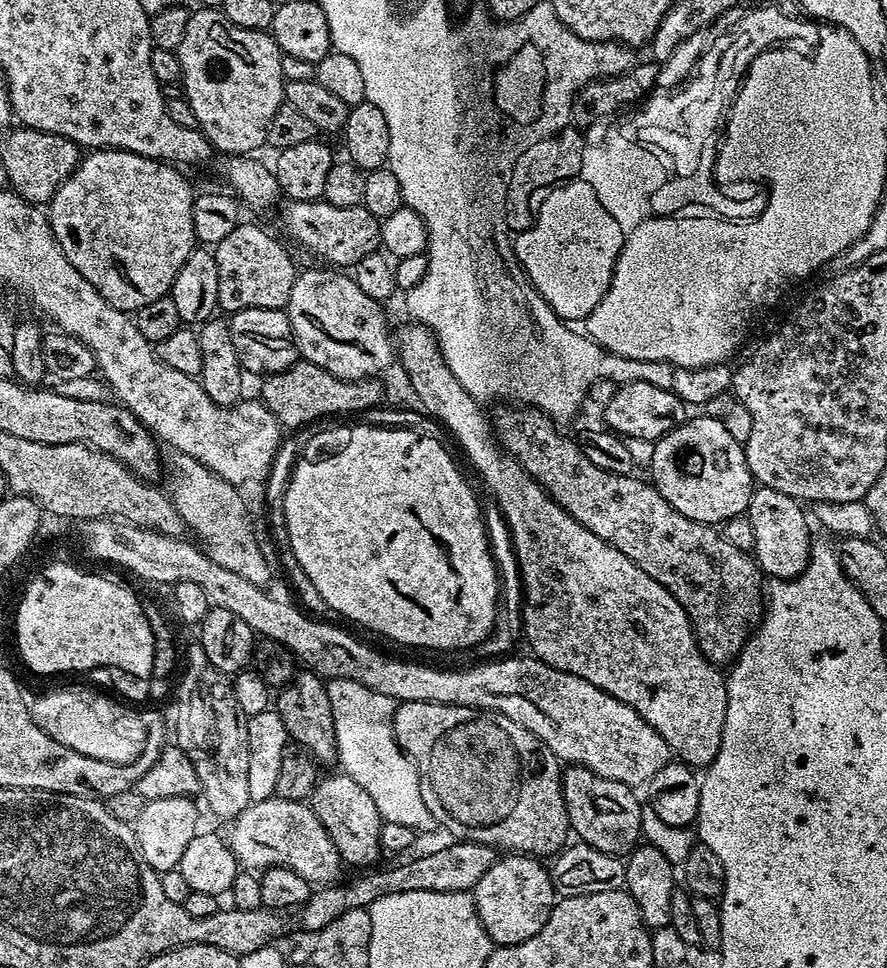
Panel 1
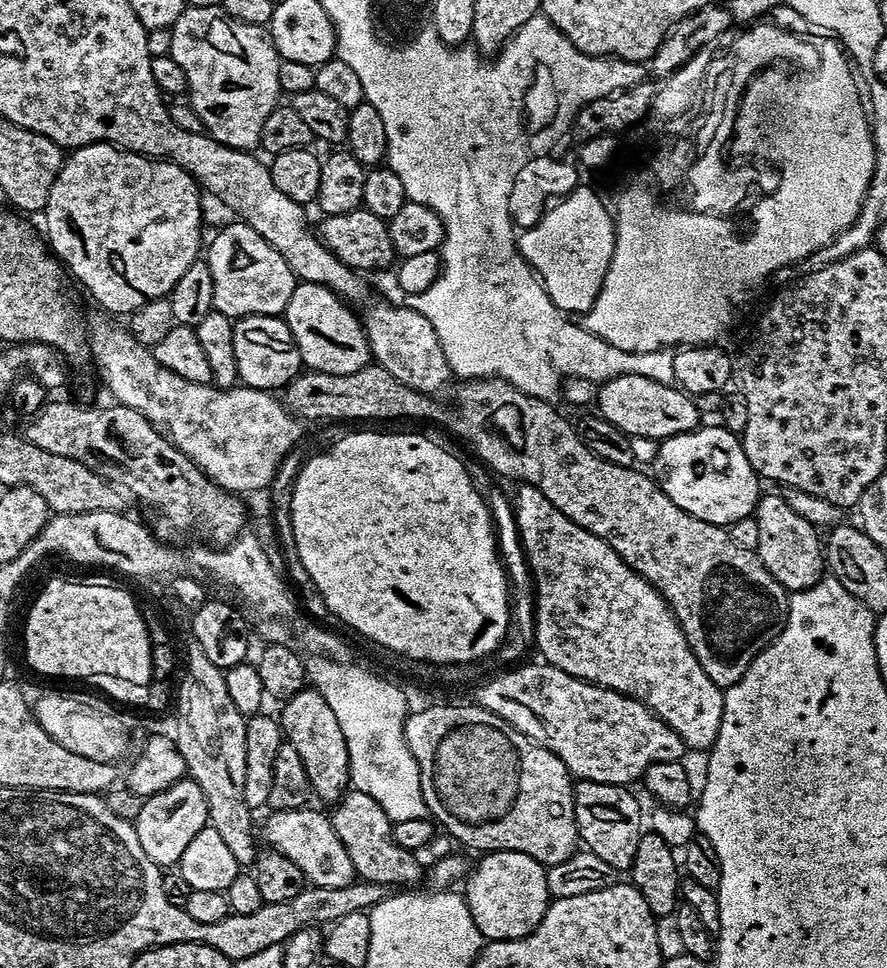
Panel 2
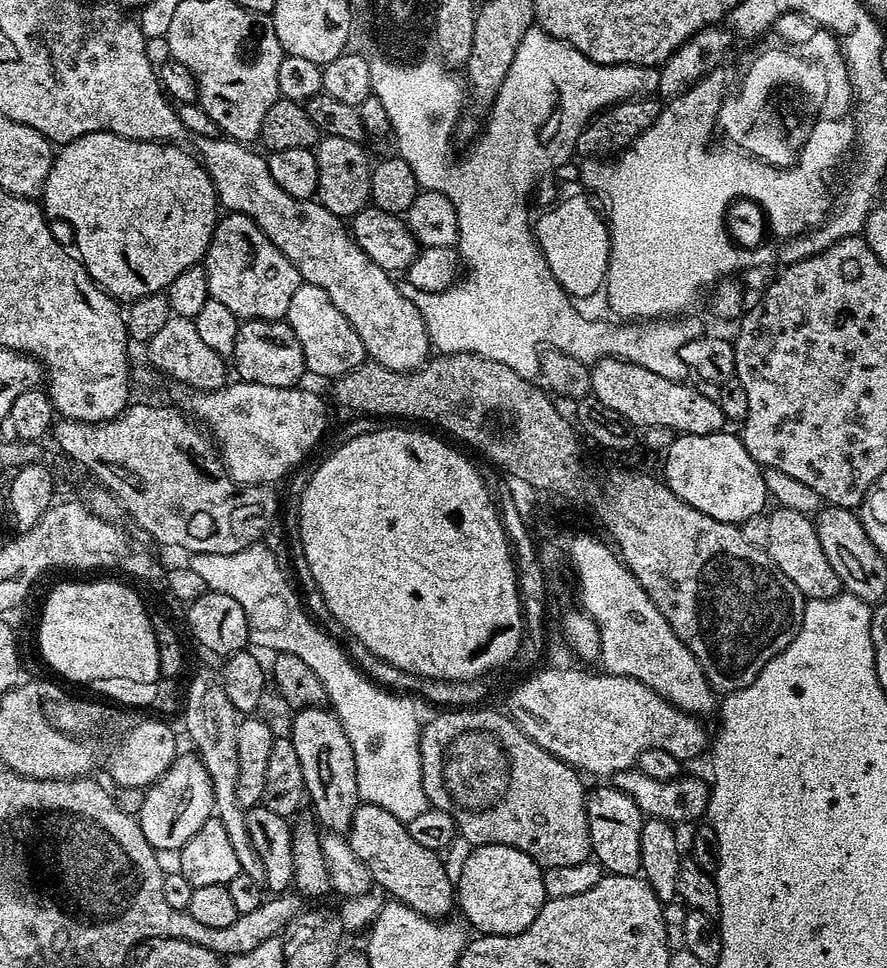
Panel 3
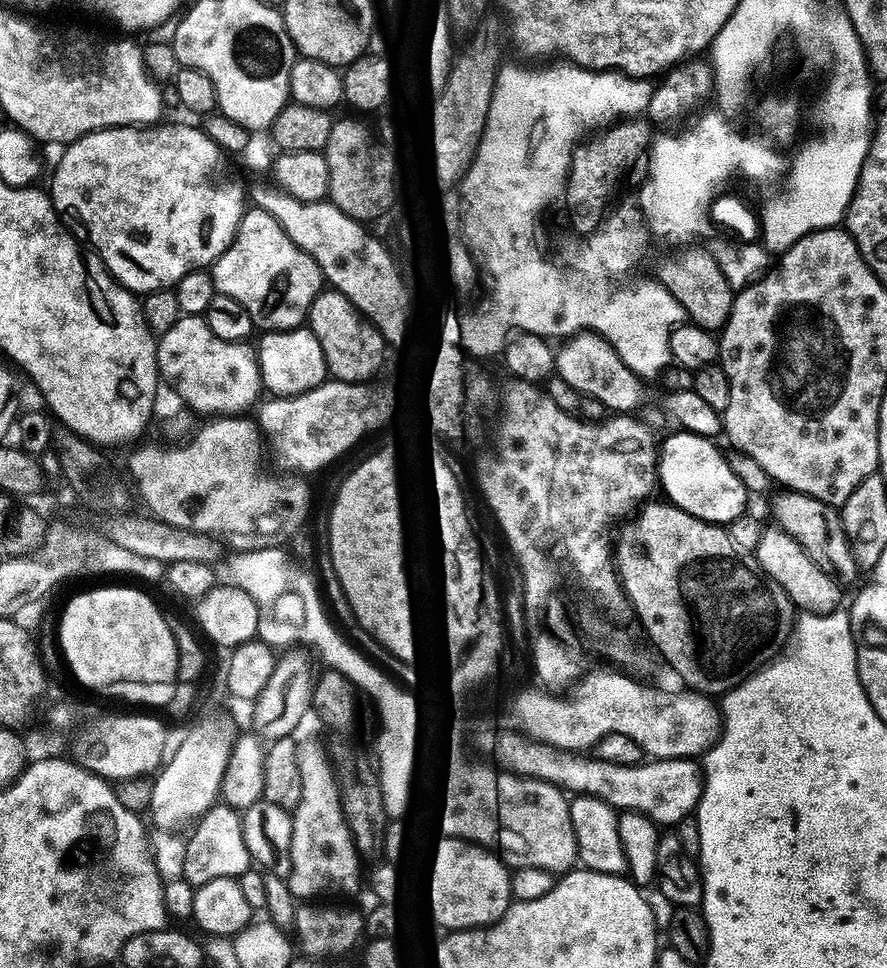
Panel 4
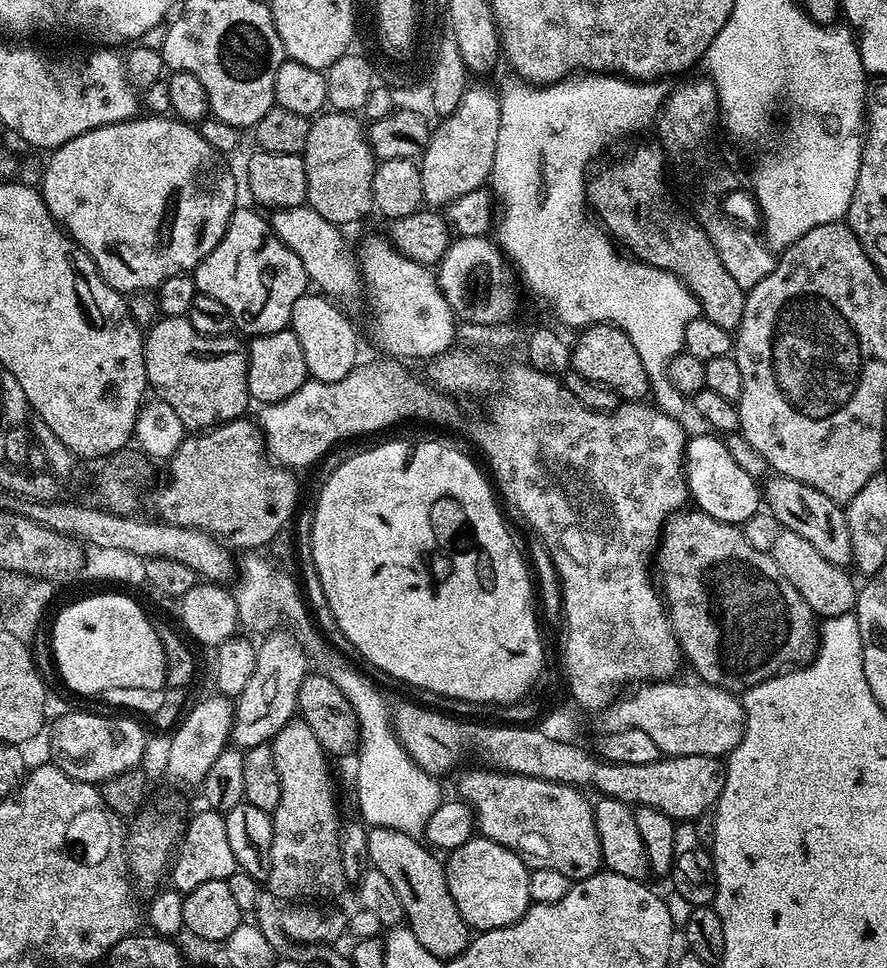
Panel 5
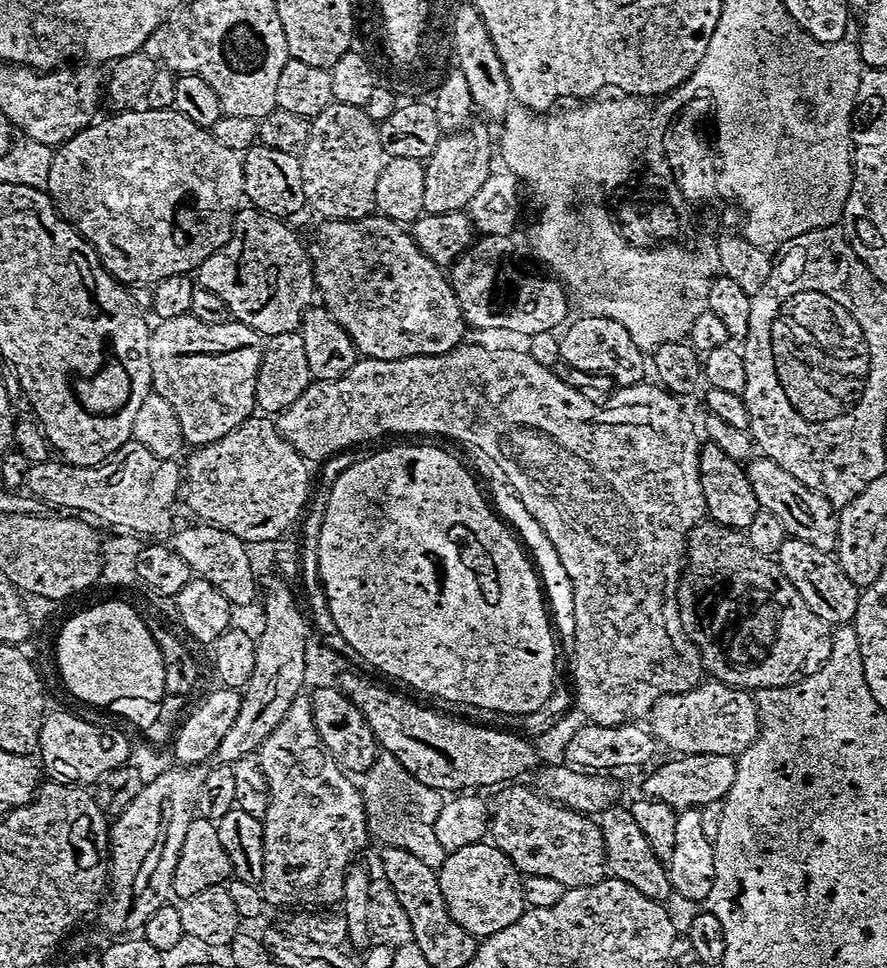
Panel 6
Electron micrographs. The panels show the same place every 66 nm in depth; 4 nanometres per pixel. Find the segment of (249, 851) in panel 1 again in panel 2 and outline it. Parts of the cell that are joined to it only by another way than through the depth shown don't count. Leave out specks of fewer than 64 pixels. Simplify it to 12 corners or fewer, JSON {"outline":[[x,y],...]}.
{"outline":[[271,811],[264,836],[313,887],[355,883],[327,813]]}

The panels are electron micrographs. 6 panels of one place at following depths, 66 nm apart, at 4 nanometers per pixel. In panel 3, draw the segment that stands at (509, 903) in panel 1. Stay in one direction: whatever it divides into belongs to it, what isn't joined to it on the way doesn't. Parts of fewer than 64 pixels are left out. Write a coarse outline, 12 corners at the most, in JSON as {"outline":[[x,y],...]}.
{"outline":[[478,844],[454,880],[480,934],[513,936],[542,910],[522,850]]}

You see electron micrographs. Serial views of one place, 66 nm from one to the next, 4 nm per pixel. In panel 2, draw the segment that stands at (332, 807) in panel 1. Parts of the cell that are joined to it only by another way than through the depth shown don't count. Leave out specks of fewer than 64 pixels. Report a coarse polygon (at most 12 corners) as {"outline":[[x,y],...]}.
{"outline":[[370,794],[330,817],[359,879],[395,886],[420,864]]}

